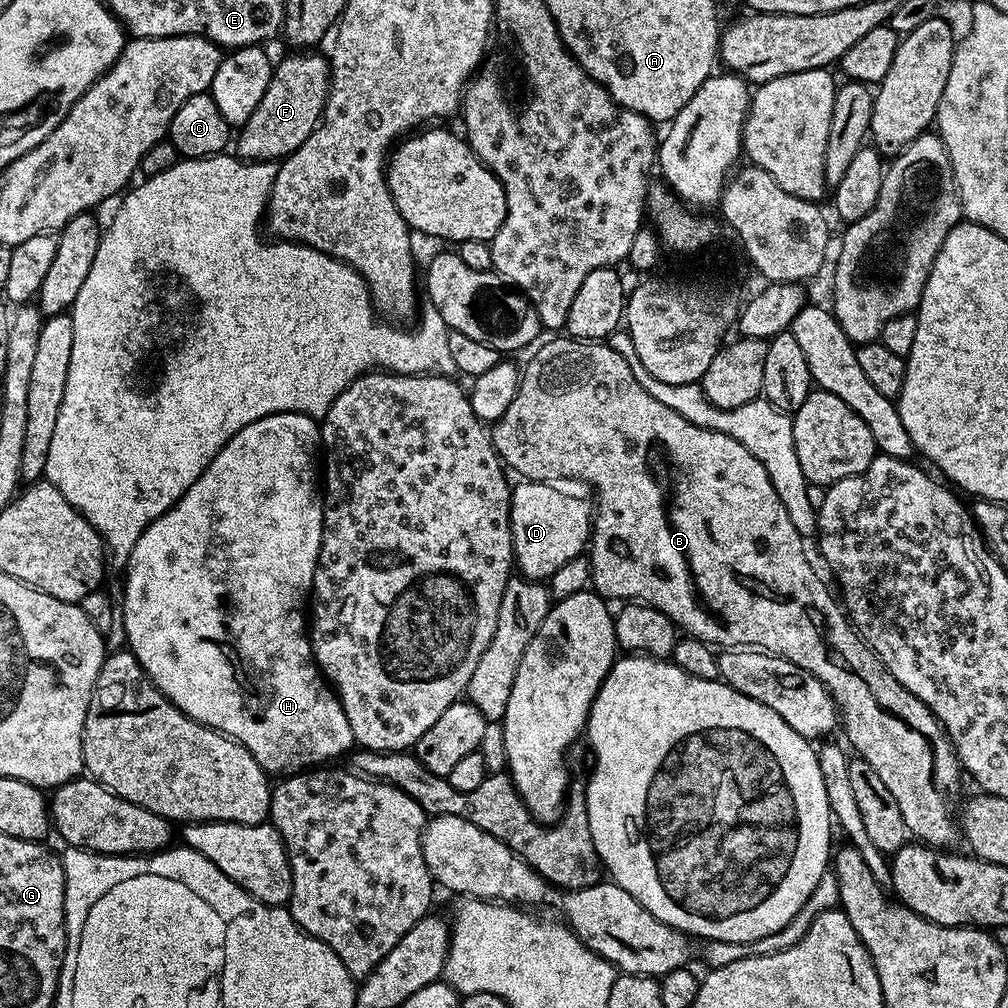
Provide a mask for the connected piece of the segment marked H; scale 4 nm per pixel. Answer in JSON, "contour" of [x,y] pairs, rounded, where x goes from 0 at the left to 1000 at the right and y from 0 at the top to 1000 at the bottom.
{"contour":[[[277,409],[276,411],[268,411],[264,415],[256,415],[256,419],[248,419],[248,423],[236,427],[236,431],[232,431],[232,435],[228,435],[228,438],[224,438],[224,442],[220,442],[220,446],[210,455],[208,462],[204,462],[204,466],[196,474],[196,478],[192,478],[192,482],[188,482],[188,486],[185,486],[185,490],[181,490],[179,497],[169,506],[165,506],[165,510],[161,510],[156,516],[149,518],[149,522],[145,522],[141,534],[137,534],[137,538],[133,538],[133,546],[128,550],[125,561],[127,572],[123,575],[123,627],[127,630],[126,642],[135,650],[135,656],[142,661],[147,669],[147,674],[154,679],[155,684],[174,702],[181,704],[189,714],[195,714],[206,722],[213,722],[214,725],[221,726],[223,730],[228,730],[236,735],[243,744],[250,748],[250,751],[266,768],[271,768],[270,766],[290,768],[295,764],[306,764],[311,760],[317,760],[322,756],[332,755],[329,754],[332,750],[339,749],[345,741],[350,741],[351,738],[347,716],[343,716],[343,708],[337,699],[337,691],[327,682],[326,676],[321,668],[318,667],[316,659],[313,658],[313,652],[310,650],[310,637],[307,634],[308,627],[304,622],[304,600],[308,595],[310,574],[312,573],[313,559],[317,556],[317,539],[321,529],[321,505],[319,503],[319,492],[315,487],[315,445],[317,443],[317,426],[314,418],[311,414],[301,413],[299,409]]]}

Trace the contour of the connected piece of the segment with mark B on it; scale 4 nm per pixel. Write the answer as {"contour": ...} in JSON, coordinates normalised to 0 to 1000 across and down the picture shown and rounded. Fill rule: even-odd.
{"contour":[[[556,332],[553,337],[542,338],[543,336],[541,336],[531,346],[533,349],[529,351],[524,366],[522,364],[519,366],[516,374],[516,386],[512,388],[510,399],[506,399],[506,407],[502,407],[502,411],[498,411],[498,415],[487,422],[486,432],[488,441],[492,443],[492,449],[496,451],[497,457],[509,469],[512,467],[516,474],[521,477],[556,478],[552,476],[558,475],[559,472],[568,472],[571,476],[580,476],[581,479],[587,480],[588,486],[591,487],[591,496],[589,495],[587,531],[585,533],[585,549],[587,548],[587,552],[585,551],[586,582],[604,596],[638,597],[646,603],[652,603],[654,607],[661,609],[669,616],[672,624],[678,625],[684,631],[691,631],[693,635],[698,635],[707,641],[717,641],[722,645],[735,641],[749,641],[751,644],[765,647],[767,651],[780,653],[784,657],[788,657],[788,661],[808,669],[808,673],[812,673],[817,678],[817,684],[828,694],[831,710],[835,715],[835,726],[837,722],[842,736],[849,741],[848,749],[852,753],[863,756],[865,763],[875,771],[876,778],[883,783],[883,788],[887,788],[887,793],[891,795],[891,804],[895,804],[895,812],[899,815],[902,826],[910,834],[930,843],[943,838],[940,836],[947,829],[950,829],[950,821],[946,816],[946,802],[945,806],[943,802],[943,790],[944,785],[952,778],[952,770],[954,771],[952,753],[948,750],[944,734],[938,728],[936,720],[933,719],[933,713],[914,694],[907,692],[907,688],[903,688],[903,685],[899,685],[899,681],[895,681],[895,677],[891,677],[891,673],[887,673],[887,669],[883,669],[883,665],[879,665],[876,657],[853,634],[853,630],[845,622],[836,602],[831,598],[830,592],[826,588],[826,592],[821,588],[820,581],[813,576],[813,569],[806,564],[806,560],[802,557],[801,550],[798,549],[800,536],[793,532],[787,519],[784,518],[780,504],[776,502],[776,497],[772,494],[771,487],[768,486],[768,478],[765,477],[764,470],[761,469],[756,458],[747,450],[744,450],[735,438],[729,438],[728,435],[722,434],[720,431],[686,421],[677,412],[671,411],[665,404],[659,403],[657,399],[647,395],[633,381],[629,371],[626,370],[625,363],[621,361],[621,356],[617,355],[616,351],[610,350],[601,339],[569,337],[563,332]],[[667,579],[685,579],[687,587],[690,591],[688,593],[690,597],[694,595],[692,591],[700,589],[702,597],[708,599],[708,613],[702,613],[702,617],[700,617],[700,613],[683,613],[683,607],[665,603],[665,601],[669,601],[669,597],[665,593],[661,593],[661,583],[665,583]],[[704,615],[712,617],[714,621],[706,621]]]}

